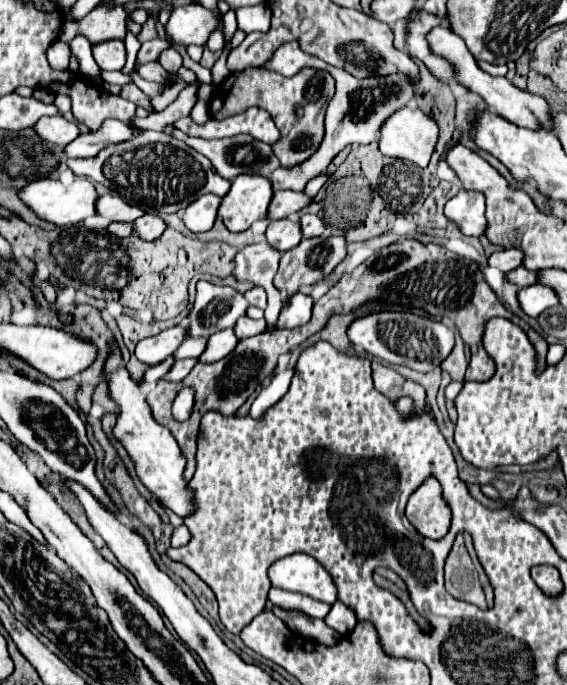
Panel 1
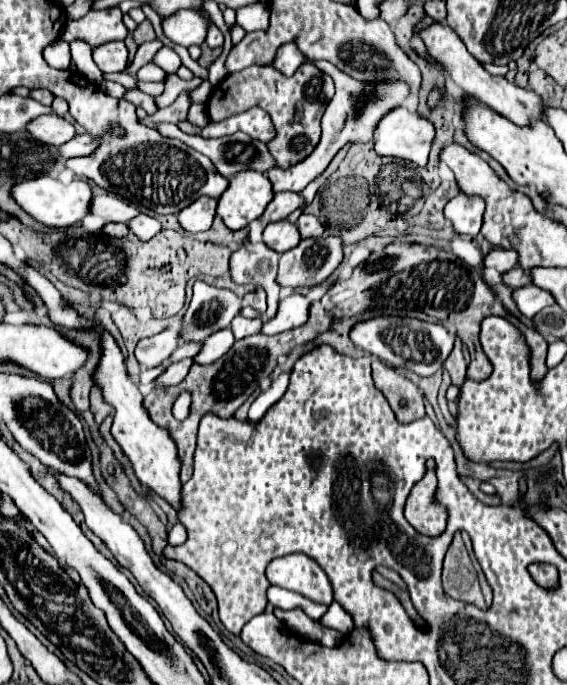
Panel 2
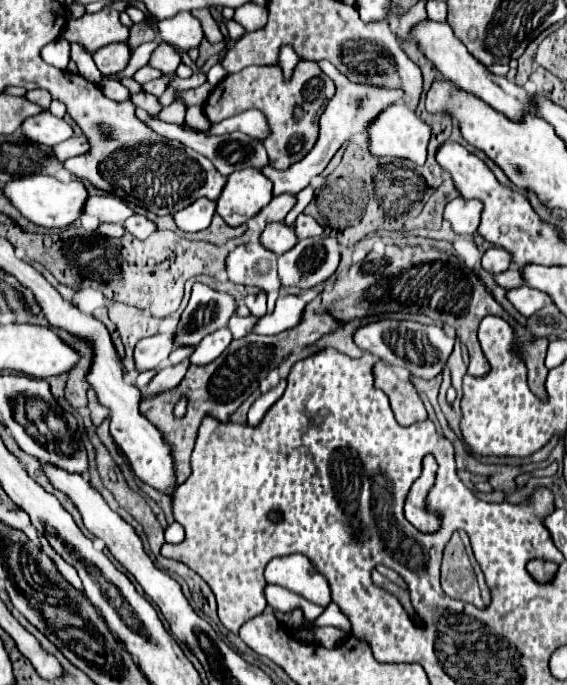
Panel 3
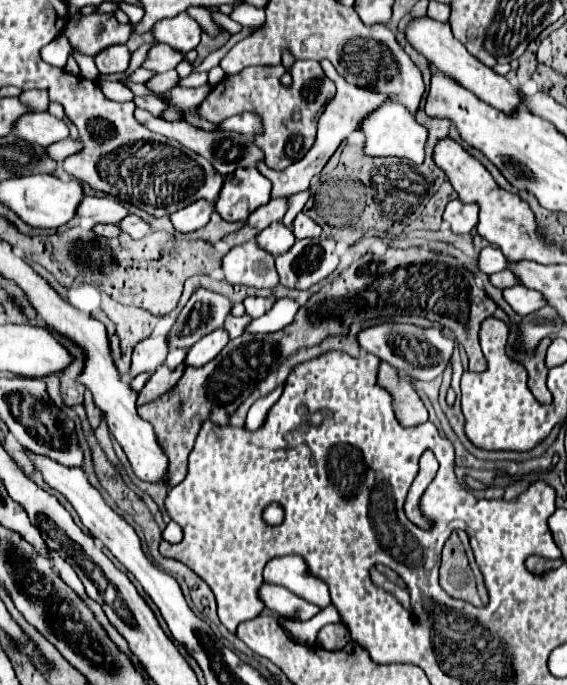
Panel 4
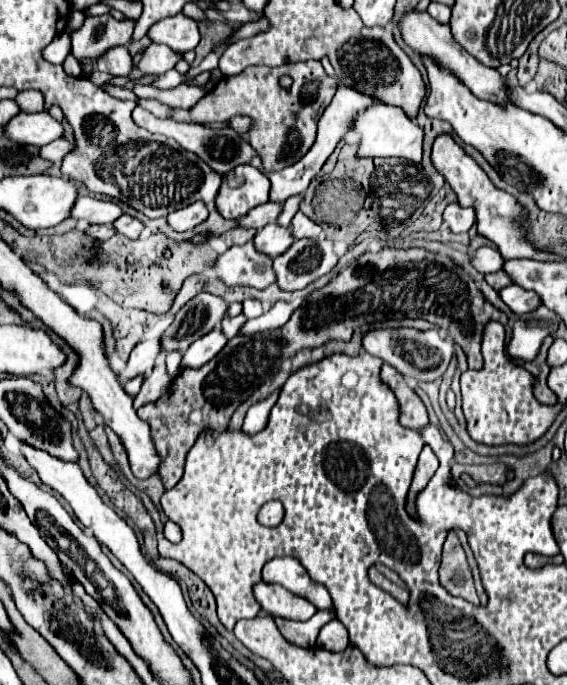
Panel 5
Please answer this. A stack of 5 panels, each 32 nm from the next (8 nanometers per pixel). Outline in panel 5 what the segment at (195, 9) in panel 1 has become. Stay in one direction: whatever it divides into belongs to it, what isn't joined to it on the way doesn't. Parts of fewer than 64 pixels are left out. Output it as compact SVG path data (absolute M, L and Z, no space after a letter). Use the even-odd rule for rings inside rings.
M176 14L172 18L158 20L150 30L148 36L156 44L166 44L174 52L188 52L194 50L200 42L200 32L198 32L198 22L188 18L186 14Z

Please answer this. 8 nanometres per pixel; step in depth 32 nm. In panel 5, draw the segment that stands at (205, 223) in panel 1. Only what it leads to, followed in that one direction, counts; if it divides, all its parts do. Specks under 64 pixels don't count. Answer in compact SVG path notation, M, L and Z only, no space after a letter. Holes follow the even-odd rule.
M194 202L182 210L176 210L168 216L168 224L176 232L194 230L198 224L202 224L208 218L208 206L204 202Z

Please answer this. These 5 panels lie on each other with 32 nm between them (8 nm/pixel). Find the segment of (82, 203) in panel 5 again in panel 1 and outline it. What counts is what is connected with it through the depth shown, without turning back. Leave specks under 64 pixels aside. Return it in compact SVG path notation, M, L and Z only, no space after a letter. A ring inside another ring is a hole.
M112 190L106 194L100 194L96 208L98 208L98 214L104 216L108 222L134 222L146 214L140 206L128 204L118 192L112 192Z

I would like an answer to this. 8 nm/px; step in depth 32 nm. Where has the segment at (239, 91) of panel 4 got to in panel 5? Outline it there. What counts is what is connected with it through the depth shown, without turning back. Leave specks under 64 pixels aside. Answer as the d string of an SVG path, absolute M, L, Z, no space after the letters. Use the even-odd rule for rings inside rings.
M316 60L284 64L276 68L252 66L236 76L222 78L194 108L180 110L160 104L158 100L138 100L136 104L150 110L156 118L172 118L180 122L224 122L236 114L246 114L254 120L250 132L250 144L260 154L266 170L282 170L288 164L298 162L316 138L316 124L324 108L336 94L336 80L330 78L322 64ZM282 76L290 76L294 82L290 88L280 86Z

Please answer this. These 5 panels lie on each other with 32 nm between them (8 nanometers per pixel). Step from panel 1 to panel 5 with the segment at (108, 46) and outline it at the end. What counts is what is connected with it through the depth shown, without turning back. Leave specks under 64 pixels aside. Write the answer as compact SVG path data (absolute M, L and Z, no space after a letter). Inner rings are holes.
M116 46L116 48L110 48L110 52L104 52L96 60L96 66L100 72L106 72L112 76L128 76L132 72L132 56L126 46Z

